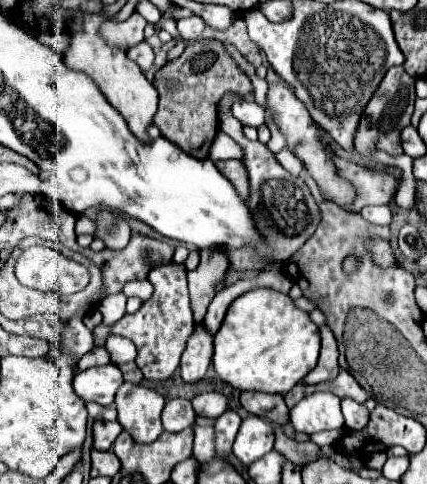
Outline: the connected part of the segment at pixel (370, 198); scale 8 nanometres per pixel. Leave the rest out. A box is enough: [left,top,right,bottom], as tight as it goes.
[335,159,401,211]

